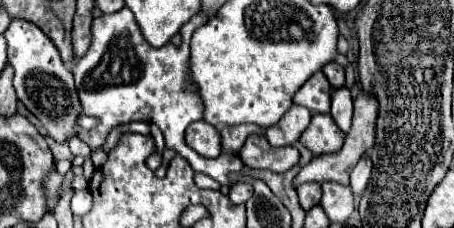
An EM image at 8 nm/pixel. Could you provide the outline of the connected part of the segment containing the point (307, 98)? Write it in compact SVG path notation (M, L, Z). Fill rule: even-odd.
M316 72L294 96L294 104L306 106L312 114L328 114L332 102L332 86L324 72Z

